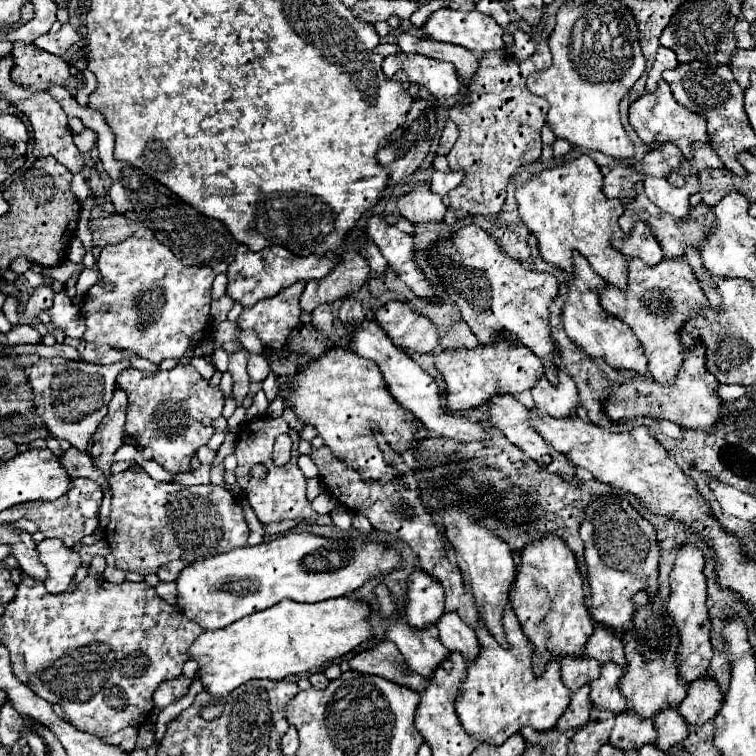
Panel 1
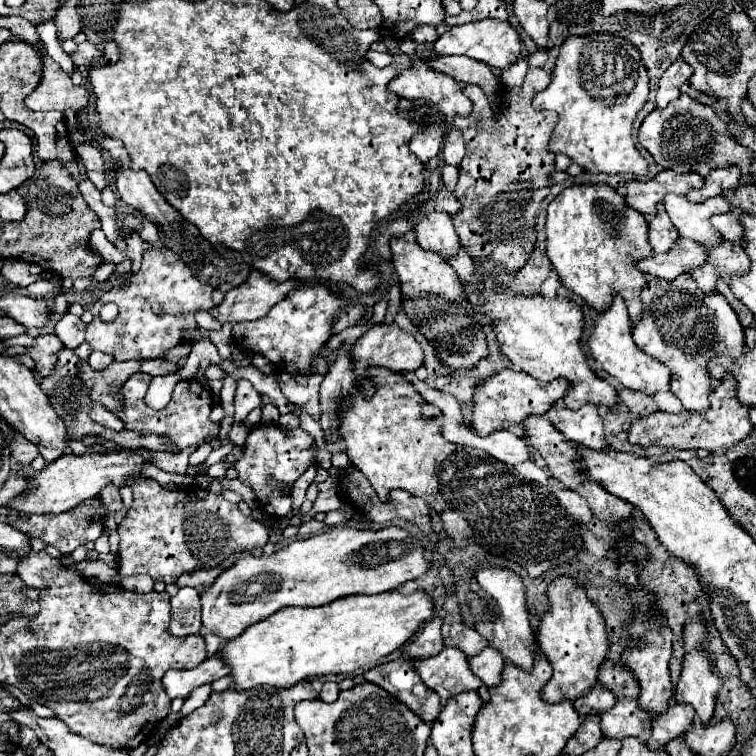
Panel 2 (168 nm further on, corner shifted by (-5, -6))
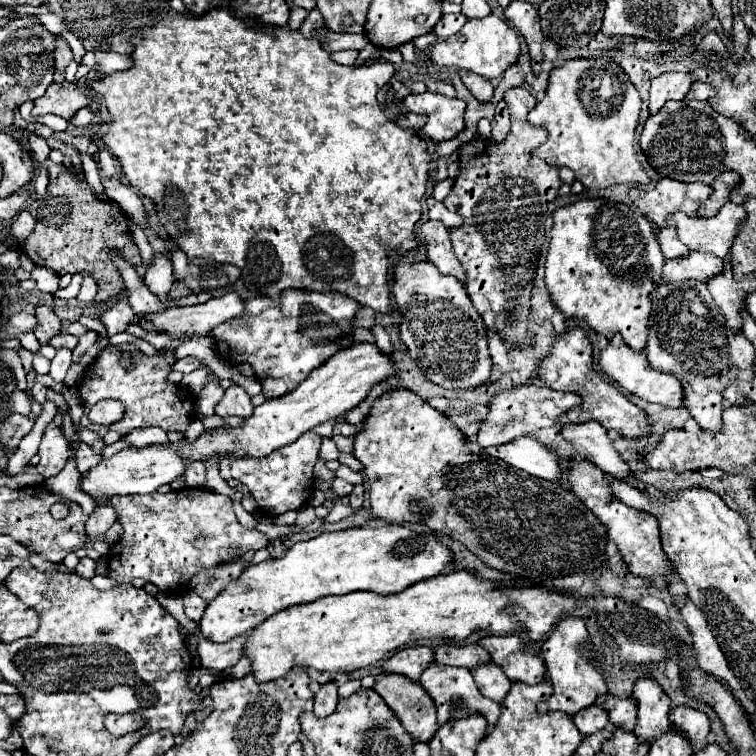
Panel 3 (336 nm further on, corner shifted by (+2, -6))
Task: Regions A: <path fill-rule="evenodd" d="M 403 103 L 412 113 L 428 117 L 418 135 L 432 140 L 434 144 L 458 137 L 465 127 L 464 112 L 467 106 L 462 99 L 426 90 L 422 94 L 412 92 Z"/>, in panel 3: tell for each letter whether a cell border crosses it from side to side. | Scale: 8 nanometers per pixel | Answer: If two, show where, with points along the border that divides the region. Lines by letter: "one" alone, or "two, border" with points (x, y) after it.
A: one

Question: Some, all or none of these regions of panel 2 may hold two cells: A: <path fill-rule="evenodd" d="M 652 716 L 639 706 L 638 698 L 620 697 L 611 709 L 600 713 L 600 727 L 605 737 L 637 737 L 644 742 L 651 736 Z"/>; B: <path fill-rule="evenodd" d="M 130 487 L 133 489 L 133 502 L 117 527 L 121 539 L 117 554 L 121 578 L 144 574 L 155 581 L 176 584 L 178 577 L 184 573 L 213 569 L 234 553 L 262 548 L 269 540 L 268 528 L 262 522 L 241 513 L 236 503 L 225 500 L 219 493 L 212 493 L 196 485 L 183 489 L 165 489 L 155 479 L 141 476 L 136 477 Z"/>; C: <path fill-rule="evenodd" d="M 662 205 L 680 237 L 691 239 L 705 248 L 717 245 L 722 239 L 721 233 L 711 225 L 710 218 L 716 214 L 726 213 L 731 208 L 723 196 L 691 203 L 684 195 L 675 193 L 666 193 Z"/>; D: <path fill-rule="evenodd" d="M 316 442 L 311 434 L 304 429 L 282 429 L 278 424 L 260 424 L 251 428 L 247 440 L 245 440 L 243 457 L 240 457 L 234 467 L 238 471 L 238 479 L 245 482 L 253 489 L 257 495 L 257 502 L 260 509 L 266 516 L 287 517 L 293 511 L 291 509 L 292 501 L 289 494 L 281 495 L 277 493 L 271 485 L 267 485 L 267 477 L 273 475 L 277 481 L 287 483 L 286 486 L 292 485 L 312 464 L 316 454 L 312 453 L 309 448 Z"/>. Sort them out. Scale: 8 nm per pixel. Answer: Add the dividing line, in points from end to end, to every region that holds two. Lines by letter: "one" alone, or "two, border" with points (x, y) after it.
A: one
B: one
C: one
D: one

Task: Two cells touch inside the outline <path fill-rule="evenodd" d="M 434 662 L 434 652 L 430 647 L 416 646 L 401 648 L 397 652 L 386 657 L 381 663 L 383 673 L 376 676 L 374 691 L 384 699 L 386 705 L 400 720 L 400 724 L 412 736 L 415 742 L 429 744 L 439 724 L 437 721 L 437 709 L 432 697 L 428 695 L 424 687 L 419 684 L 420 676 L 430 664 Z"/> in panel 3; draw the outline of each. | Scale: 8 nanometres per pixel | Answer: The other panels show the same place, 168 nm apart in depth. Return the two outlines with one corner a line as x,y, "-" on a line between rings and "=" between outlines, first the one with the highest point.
416,646
401,648
386,657
381,663
383,673
407,677
409,681
420,682
420,676
434,662
434,652
430,647
=
380,673
375,680
374,691
392,709
392,712
400,720
400,724
412,736
412,739
415,742
429,744
429,741
432,740
434,734
438,731
439,724
434,700
428,695
424,687
419,682
409,681
407,677
391,673

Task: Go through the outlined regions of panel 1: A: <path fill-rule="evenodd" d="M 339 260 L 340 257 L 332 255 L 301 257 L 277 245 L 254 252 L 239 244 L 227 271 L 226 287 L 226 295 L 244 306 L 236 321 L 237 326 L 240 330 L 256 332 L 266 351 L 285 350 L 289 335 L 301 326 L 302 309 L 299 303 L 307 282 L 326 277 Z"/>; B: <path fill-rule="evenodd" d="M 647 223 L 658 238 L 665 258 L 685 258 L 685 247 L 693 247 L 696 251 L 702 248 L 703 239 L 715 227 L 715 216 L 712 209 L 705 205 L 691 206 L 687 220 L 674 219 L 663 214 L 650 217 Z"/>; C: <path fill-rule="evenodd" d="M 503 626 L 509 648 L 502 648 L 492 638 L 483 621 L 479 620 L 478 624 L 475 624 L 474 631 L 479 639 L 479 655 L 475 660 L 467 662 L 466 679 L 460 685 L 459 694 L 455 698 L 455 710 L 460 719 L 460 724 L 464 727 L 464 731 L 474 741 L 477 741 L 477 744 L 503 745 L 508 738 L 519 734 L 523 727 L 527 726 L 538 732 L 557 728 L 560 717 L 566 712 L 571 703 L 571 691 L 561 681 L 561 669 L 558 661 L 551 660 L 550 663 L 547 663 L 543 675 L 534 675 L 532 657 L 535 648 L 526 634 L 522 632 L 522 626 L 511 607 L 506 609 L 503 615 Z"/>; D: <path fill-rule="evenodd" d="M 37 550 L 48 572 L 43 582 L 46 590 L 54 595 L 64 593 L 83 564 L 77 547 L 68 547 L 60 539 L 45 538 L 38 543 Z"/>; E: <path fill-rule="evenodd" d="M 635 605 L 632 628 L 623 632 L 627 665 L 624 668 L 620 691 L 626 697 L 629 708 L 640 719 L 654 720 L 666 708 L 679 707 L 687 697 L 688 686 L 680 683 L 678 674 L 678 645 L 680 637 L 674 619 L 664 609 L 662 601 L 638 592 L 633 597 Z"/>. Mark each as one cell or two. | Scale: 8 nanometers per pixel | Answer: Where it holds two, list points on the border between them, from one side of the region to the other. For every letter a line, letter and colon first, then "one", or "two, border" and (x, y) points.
A: two, border (307, 281), (297, 280), (274, 296), (261, 298), (252, 306), (244, 308)
B: one
C: one
D: one
E: one

